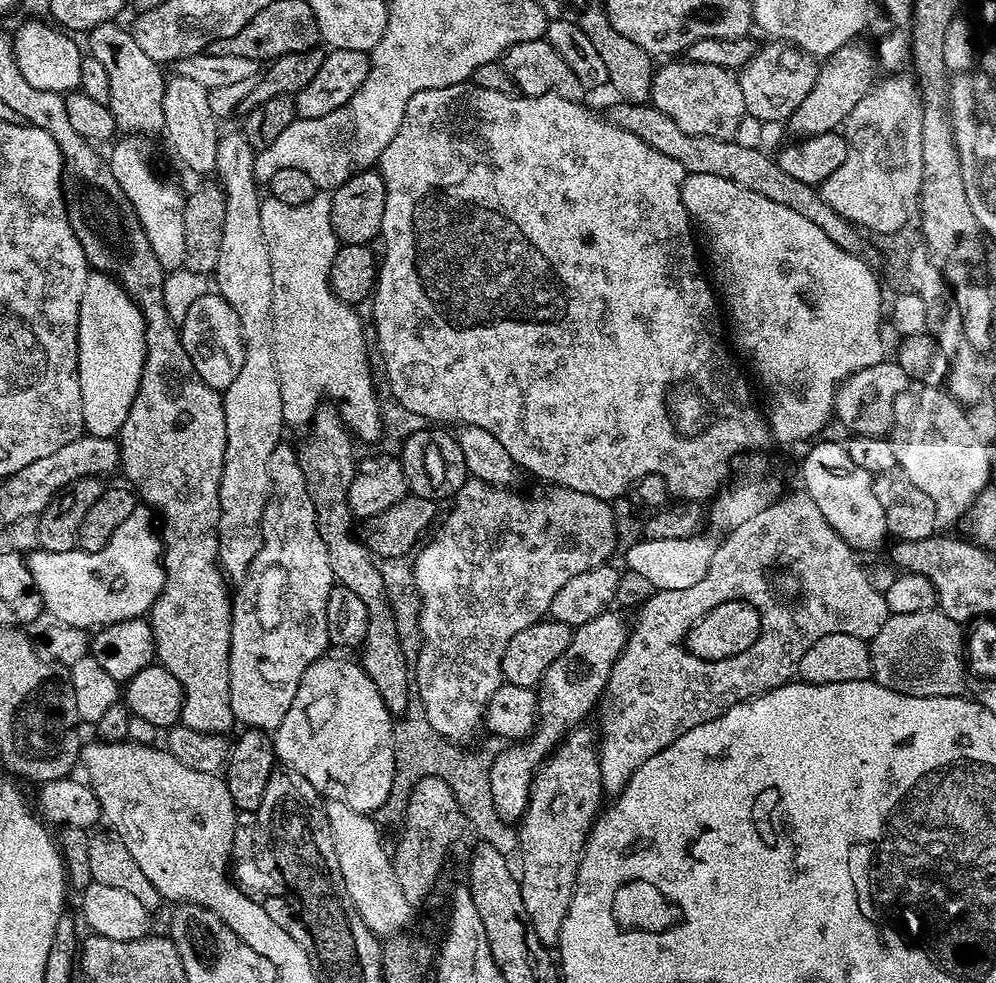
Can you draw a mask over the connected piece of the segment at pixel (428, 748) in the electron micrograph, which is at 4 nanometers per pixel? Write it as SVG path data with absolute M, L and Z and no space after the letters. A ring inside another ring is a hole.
M423 714L409 715L394 728L394 758L396 759L396 773L394 782L390 786L390 794L386 794L386 802L374 813L375 819L381 825L399 825L404 819L404 811L412 793L412 787L422 778L437 776L442 778L454 790L456 800L464 812L465 821L480 835L479 839L485 844L494 846L494 850L505 854L512 854L518 848L518 832L509 821L503 820L494 806L494 798L490 794L490 778L488 768L492 765L493 754L501 751L499 739L489 739L489 752L463 752L463 747L457 746L438 734L430 726L430 722Z

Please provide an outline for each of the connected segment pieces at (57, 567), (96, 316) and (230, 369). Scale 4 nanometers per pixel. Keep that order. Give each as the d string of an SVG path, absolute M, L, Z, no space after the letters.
M137 506L134 514L130 514L130 518L126 518L126 522L118 526L118 530L114 530L114 538L110 538L110 542L106 542L102 550L97 552L33 550L27 553L26 559L47 615L52 615L53 621L86 630L96 630L103 625L117 624L123 620L141 619L145 614L151 613L154 602L164 588L164 545L153 509L148 506Z
M93 271L86 282L78 314L78 374L82 390L82 418L87 435L107 440L119 437L122 422L126 422L126 414L130 414L134 394L138 394L143 365L144 316L140 307L117 280L103 272Z
M209 290L202 298L196 299L194 306L186 313L183 324L179 325L180 341L191 358L197 376L200 376L206 386L223 390L238 378L238 370L242 370L244 343L242 330L238 322L238 314L215 291Z

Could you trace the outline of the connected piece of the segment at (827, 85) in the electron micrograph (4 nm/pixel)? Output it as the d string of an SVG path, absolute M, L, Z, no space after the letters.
M853 42L834 50L834 54L827 56L821 63L824 65L817 70L812 89L795 101L796 109L793 112L791 109L787 113L786 125L793 132L793 137L803 138L837 131L847 121L850 110L854 110L854 106L858 106L858 102L862 102L864 95L874 87L878 60L871 47L860 43Z

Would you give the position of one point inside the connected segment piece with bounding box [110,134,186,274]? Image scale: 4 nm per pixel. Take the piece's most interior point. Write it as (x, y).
(160, 206)

